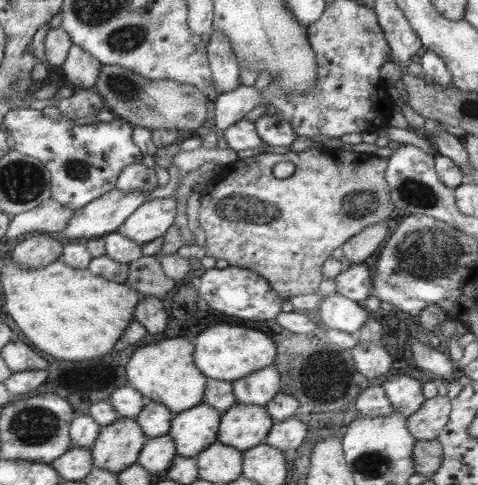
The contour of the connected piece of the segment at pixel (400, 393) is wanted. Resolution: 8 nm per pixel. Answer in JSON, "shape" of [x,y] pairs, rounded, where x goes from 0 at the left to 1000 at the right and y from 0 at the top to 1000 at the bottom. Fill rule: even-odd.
{"shape":[[[854,769],[816,771],[795,796],[822,845],[833,845],[847,860],[866,854],[891,823],[881,806],[881,790]]]}

